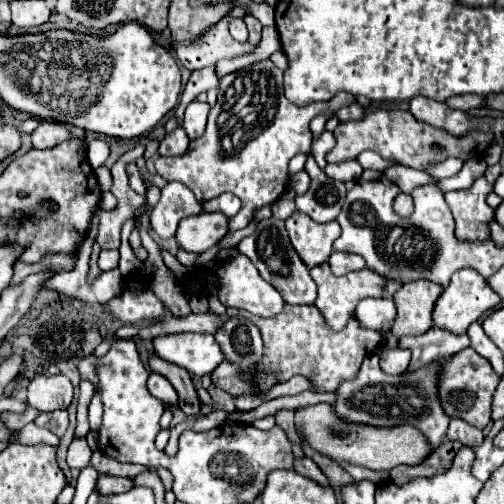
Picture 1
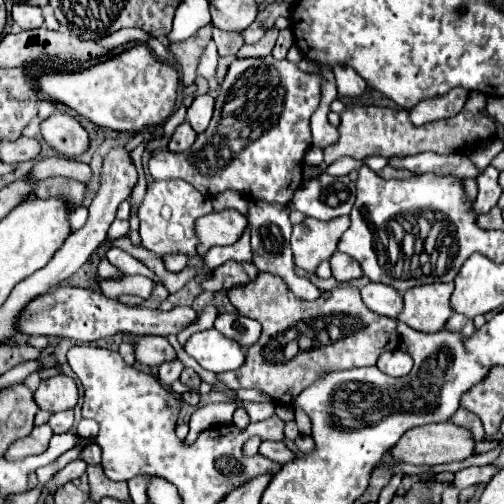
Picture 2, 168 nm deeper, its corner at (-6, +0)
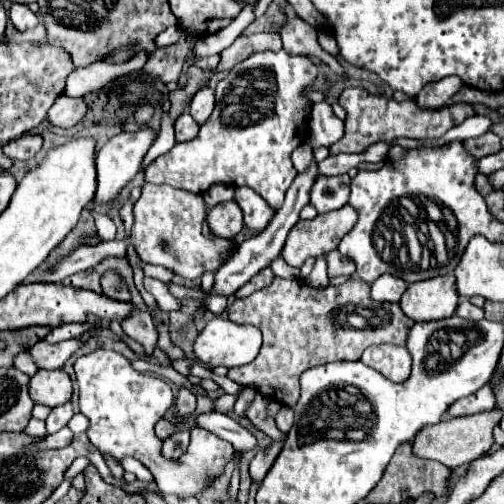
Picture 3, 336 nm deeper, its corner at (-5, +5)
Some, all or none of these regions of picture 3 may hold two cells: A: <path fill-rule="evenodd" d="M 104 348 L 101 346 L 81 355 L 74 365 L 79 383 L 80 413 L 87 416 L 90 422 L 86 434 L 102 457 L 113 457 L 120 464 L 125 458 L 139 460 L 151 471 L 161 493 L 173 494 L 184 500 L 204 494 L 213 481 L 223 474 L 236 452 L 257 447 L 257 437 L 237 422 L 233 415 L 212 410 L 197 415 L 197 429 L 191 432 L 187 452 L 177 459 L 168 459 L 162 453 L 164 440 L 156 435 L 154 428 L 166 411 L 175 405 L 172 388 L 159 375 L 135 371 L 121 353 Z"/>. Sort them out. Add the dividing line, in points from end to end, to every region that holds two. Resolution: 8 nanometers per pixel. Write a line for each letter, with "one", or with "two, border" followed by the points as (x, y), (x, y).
A: two, border (197, 429), (199, 427), (206, 429), (223, 438), (233, 447), (235, 452)

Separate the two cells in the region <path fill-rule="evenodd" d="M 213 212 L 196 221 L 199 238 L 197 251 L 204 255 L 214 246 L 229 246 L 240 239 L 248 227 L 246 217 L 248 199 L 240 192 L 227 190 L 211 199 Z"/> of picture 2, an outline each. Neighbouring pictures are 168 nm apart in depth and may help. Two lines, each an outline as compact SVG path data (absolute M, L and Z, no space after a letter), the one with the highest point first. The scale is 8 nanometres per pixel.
M227 190L214 196L211 201L213 204L213 211L233 209L244 215L247 213L248 199L247 197L242 196L240 192Z
M237 210L213 211L196 221L195 231L199 238L197 251L204 255L214 246L229 246L240 239L248 227L246 215Z

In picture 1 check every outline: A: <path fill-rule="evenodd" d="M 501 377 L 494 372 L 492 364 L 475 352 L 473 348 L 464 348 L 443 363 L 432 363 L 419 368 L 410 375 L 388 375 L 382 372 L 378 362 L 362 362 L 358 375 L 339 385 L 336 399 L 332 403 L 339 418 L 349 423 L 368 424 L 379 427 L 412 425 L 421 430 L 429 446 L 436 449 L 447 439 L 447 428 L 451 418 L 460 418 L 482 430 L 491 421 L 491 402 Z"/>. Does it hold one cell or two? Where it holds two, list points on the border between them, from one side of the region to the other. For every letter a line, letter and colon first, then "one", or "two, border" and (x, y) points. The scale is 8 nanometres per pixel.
A: two, border (441, 363), (435, 383), (436, 396), (443, 411), (450, 418)

